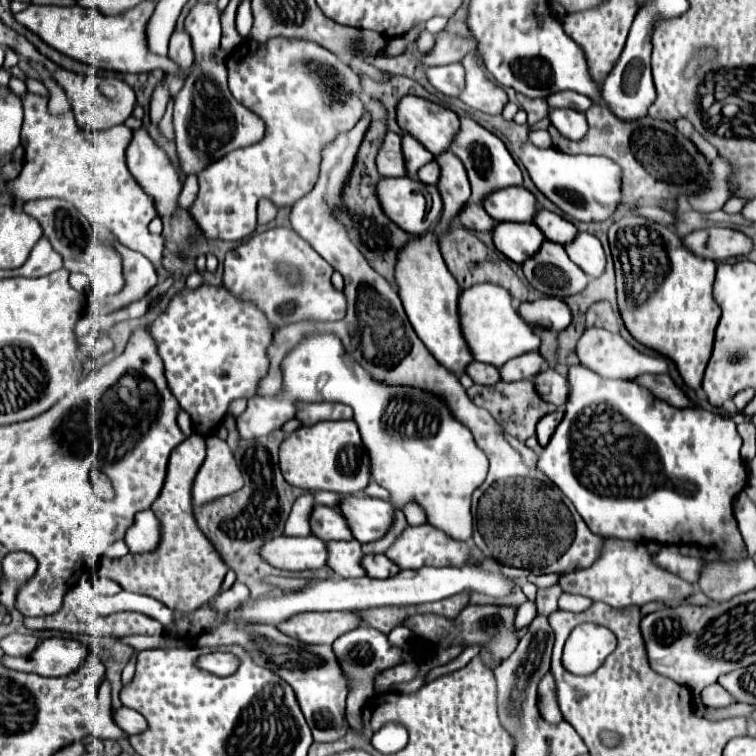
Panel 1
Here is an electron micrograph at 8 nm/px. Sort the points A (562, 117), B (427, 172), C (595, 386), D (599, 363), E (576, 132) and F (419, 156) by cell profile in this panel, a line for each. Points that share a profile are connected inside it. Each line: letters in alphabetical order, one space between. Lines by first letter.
A E
B
C
D
F

